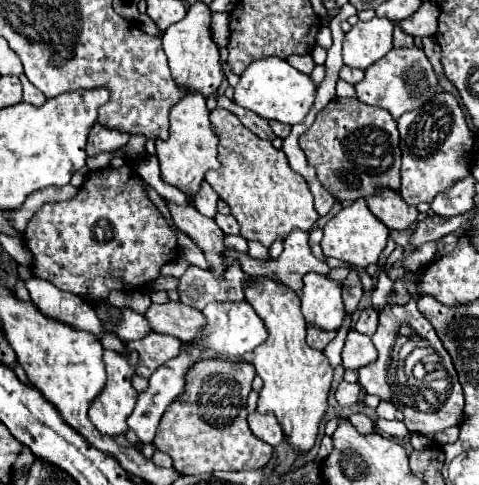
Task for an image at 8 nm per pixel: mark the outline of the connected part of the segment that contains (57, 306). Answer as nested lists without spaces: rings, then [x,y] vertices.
[[[30,278],[26,282],[26,288],[30,290],[32,302],[48,318],[56,318],[78,330],[92,332],[98,338],[102,336],[104,328],[96,316],[96,310],[83,298],[64,292],[56,288],[52,282],[46,282],[40,278]]]

